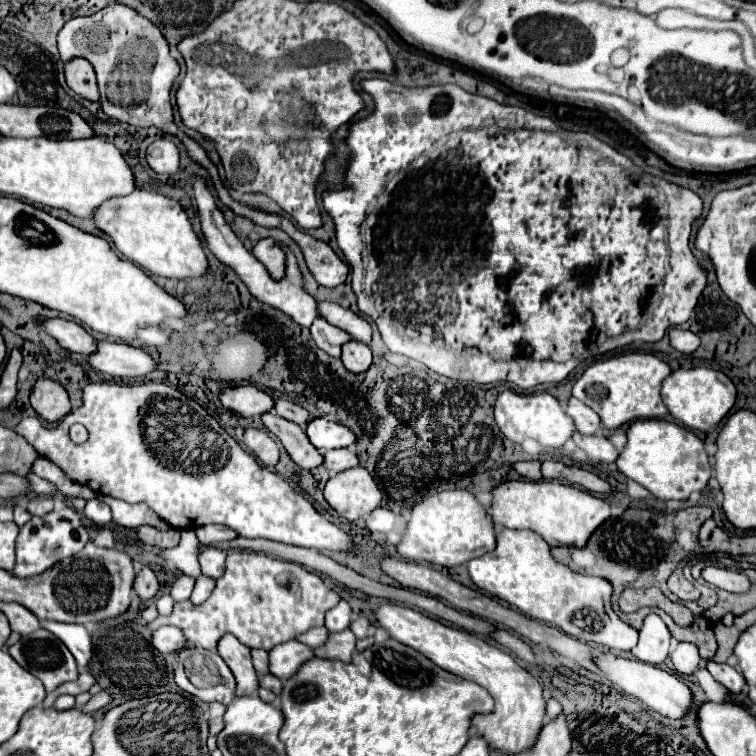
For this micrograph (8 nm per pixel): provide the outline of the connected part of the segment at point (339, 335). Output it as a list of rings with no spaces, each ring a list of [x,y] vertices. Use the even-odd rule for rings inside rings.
[[[315,318],[315,322],[311,324],[311,338],[315,340],[317,348],[321,348],[323,352],[327,352],[329,356],[335,356],[335,344],[339,344],[339,348],[351,340],[351,336],[347,336],[347,332]]]

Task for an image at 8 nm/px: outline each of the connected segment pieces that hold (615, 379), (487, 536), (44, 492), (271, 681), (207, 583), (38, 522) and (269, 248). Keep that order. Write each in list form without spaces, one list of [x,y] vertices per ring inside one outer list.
[[[629,352],[603,362],[591,364],[583,376],[573,384],[573,396],[593,408],[603,426],[613,430],[639,418],[663,418],[667,408],[661,400],[661,382],[671,374],[671,368],[653,354]]]
[[[447,490],[435,496],[423,498],[411,508],[411,520],[405,534],[397,544],[401,558],[415,562],[429,562],[435,566],[461,566],[469,560],[495,550],[495,532],[491,516],[467,490]]]
[[[29,474],[27,480],[31,482],[31,490],[39,496],[57,496],[57,490],[53,488],[53,484],[49,484],[47,480],[39,478],[37,474]]]
[[[271,674],[261,676],[261,678],[259,678],[259,682],[261,682],[261,686],[263,686],[263,688],[271,690],[275,696],[279,696],[279,694],[281,694],[281,690],[283,690],[281,680],[279,680],[279,678],[275,678],[275,676],[271,676]]]
[[[199,576],[197,578],[197,582],[195,582],[195,588],[193,588],[193,594],[191,594],[191,602],[193,604],[201,604],[201,602],[205,602],[209,596],[211,596],[211,592],[213,592],[213,588],[215,588],[215,580],[207,580],[207,576]]]
[[[59,506],[45,516],[33,516],[19,530],[19,536],[17,536],[17,564],[13,568],[13,574],[19,576],[19,578],[37,576],[37,574],[49,570],[61,558],[73,556],[75,552],[83,550],[83,546],[87,542],[89,542],[87,528],[83,526],[79,512],[71,506]]]
[[[271,238],[259,240],[253,248],[253,254],[267,268],[273,280],[285,278],[285,252]]]

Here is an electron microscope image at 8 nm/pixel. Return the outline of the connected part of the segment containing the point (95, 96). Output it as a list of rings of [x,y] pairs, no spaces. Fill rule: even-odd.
[[[75,58],[71,62],[65,64],[65,80],[67,80],[67,86],[91,100],[91,102],[97,102],[99,100],[99,92],[97,92],[97,82],[95,82],[95,70],[91,68],[91,64],[83,58]]]

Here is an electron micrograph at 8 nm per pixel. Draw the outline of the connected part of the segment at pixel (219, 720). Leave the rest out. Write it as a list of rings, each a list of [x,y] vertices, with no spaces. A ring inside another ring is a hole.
[[[217,702],[209,704],[209,732],[213,736],[217,736],[225,728],[225,724],[223,724],[225,710],[227,710],[227,706],[223,706],[223,704],[217,704]]]

